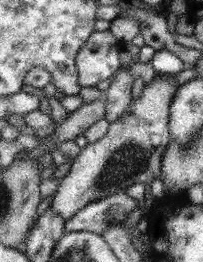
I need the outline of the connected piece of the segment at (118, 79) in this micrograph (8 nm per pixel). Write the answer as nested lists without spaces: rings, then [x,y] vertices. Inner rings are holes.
[[[122,67],[122,69],[114,75],[110,87],[108,87],[106,93],[104,93],[104,99],[106,99],[106,115],[104,115],[104,119],[106,119],[106,121],[110,121],[110,123],[118,121],[118,117],[120,117],[120,115],[128,109],[128,105],[134,101],[134,99],[130,97],[134,81],[136,81],[136,77],[132,77],[126,67]]]

